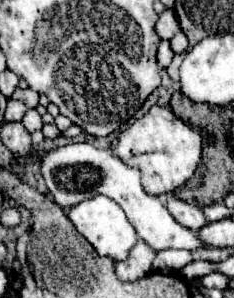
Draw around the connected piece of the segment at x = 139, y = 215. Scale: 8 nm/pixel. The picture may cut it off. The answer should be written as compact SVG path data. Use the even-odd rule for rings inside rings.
M87 141L57 147L53 151L47 151L41 157L41 175L45 179L45 185L53 201L63 209L71 209L77 203L89 199L91 193L101 193L101 195L111 197L127 213L137 235L157 251L169 249L169 247L171 249L203 247L203 241L199 239L199 235L179 225L173 219L173 215L165 209L159 197L151 197L145 193L141 185L141 171L127 167L119 157L111 153L111 149L97 149Z

